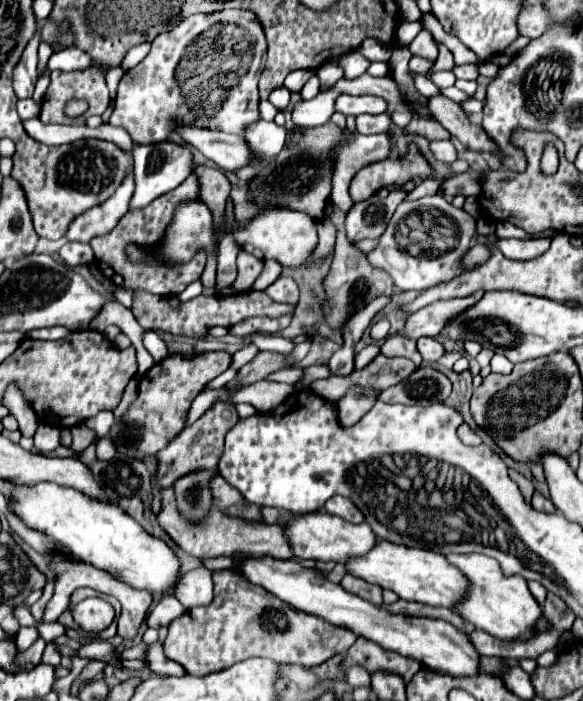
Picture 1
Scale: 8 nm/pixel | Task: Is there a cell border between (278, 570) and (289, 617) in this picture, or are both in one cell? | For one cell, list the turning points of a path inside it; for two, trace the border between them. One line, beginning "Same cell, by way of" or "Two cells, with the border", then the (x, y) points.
Two cells, with the border (253, 583), (254, 585), (263, 586), (265, 590), (273, 593), (280, 601), (293, 608), (317, 616)

